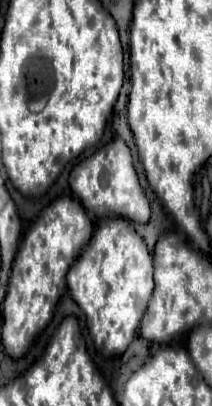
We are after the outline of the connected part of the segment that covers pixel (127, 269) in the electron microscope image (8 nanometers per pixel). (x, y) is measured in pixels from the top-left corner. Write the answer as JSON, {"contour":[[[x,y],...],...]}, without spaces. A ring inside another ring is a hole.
{"contour":[[[100,220],[88,248],[70,268],[66,282],[72,300],[86,316],[96,350],[104,358],[124,354],[130,342],[138,336],[144,308],[148,308],[148,300],[154,290],[152,256],[128,220]]]}

